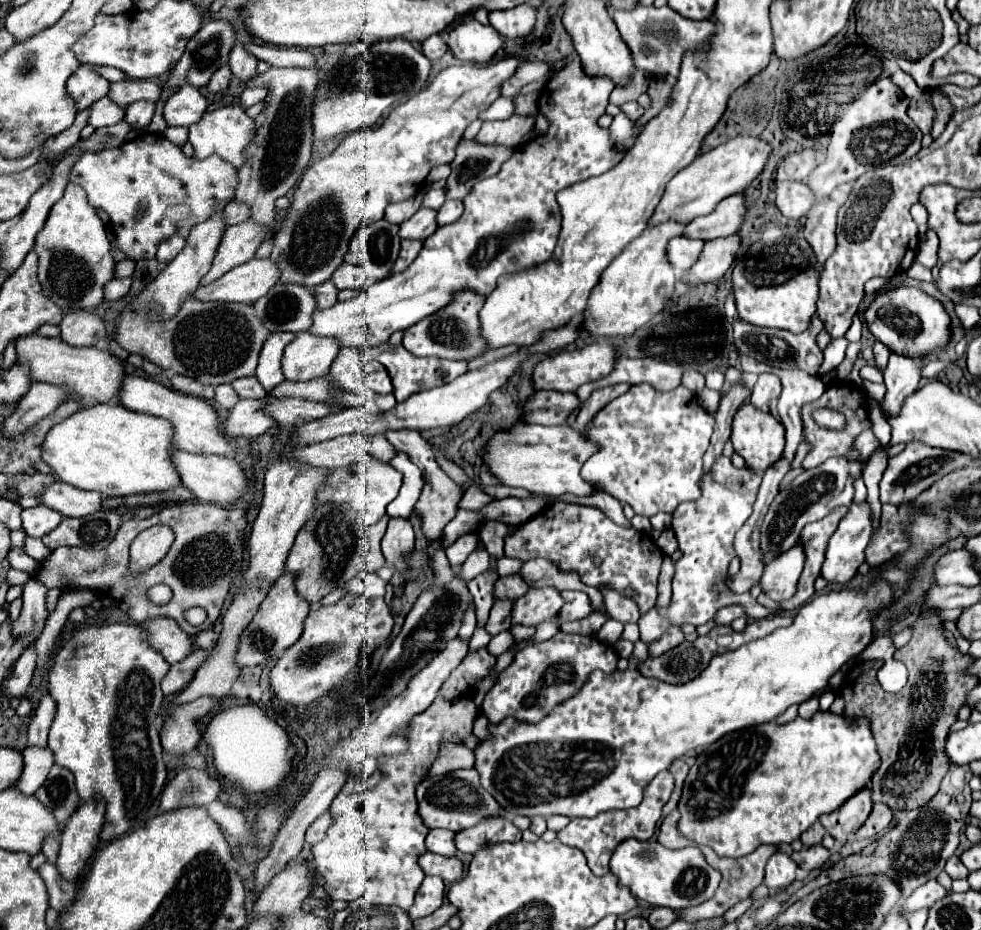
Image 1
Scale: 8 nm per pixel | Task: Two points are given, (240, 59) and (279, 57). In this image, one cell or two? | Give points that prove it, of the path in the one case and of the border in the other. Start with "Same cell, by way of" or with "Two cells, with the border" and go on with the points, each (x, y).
Two cells, with the border (246, 44), (248, 52), (251, 52), (253, 55), (255, 55), (255, 57), (257, 57), (258, 60)

